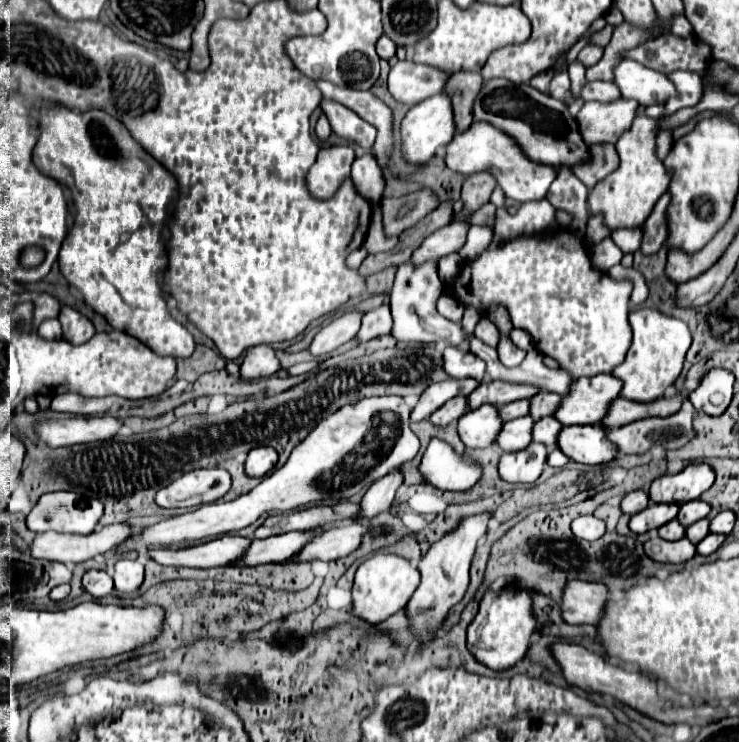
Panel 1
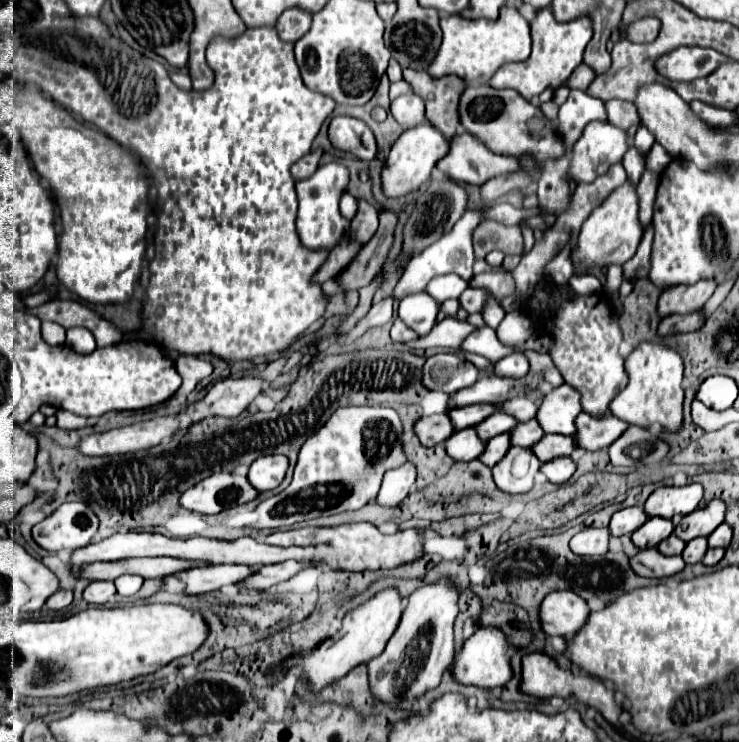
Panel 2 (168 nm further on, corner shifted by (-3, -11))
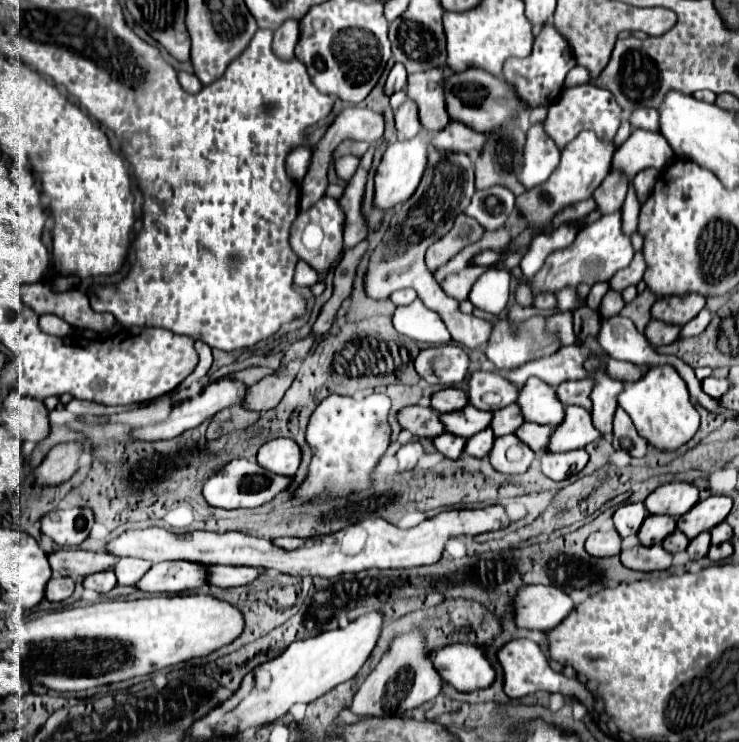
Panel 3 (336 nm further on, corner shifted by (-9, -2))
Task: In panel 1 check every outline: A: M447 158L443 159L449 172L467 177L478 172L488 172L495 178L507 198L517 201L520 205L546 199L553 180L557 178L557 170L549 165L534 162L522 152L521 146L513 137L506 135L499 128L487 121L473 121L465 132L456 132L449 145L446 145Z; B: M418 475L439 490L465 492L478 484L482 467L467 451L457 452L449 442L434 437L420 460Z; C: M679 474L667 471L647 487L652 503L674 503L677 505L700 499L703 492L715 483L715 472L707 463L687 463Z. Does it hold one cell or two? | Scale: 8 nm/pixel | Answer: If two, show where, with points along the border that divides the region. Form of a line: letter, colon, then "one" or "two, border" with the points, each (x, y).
A: one
B: one
C: one

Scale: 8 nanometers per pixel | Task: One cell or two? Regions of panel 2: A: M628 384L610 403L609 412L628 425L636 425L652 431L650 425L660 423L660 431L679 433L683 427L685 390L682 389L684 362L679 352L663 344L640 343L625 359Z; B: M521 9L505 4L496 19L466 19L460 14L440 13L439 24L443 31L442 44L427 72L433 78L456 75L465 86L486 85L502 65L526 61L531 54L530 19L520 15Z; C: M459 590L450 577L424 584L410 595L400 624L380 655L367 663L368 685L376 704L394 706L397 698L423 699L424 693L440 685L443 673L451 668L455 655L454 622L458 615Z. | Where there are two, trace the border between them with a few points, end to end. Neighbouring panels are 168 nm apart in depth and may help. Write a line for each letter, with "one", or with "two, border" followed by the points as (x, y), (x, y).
A: one
B: one
C: one

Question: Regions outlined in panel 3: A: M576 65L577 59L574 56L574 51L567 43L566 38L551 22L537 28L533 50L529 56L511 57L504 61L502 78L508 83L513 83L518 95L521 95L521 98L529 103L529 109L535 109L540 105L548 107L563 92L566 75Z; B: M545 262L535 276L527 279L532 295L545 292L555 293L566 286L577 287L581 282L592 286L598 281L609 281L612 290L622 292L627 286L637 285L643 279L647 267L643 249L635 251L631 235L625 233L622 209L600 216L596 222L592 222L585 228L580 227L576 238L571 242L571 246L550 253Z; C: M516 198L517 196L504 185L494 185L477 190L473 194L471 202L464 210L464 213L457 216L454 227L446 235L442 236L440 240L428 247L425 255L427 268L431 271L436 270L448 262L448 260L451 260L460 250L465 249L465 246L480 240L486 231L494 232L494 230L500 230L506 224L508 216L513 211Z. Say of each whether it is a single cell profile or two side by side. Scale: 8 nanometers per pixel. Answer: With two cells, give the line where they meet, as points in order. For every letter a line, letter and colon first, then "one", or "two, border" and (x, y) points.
A: one
B: two, border (635, 251), (629, 264), (618, 269), (609, 280)
C: two, border (463, 213), (473, 217), (487, 230)

